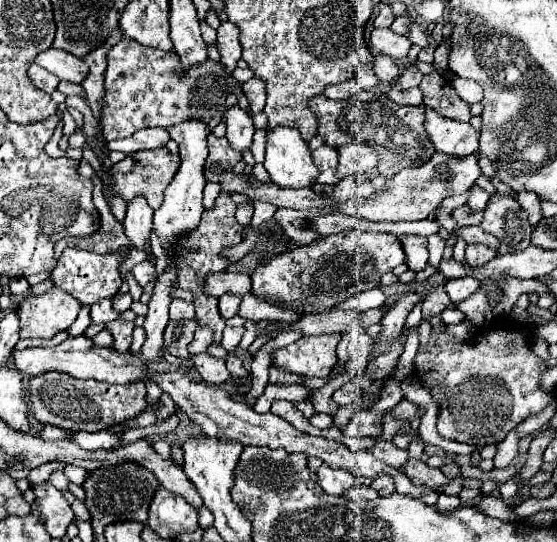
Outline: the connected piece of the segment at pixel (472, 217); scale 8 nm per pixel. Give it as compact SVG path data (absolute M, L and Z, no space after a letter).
M458 206L458 208L452 210L452 218L456 220L456 228L462 228L462 226L480 224L482 222L482 212L470 212L468 206Z

